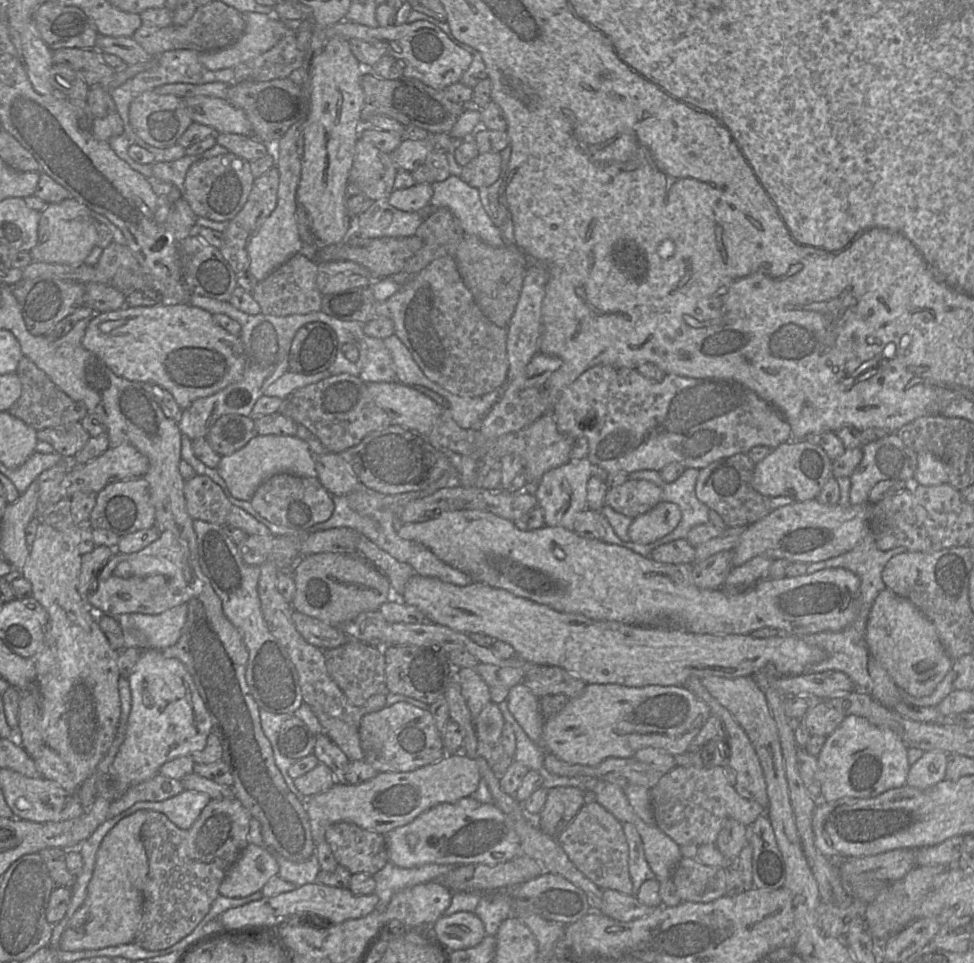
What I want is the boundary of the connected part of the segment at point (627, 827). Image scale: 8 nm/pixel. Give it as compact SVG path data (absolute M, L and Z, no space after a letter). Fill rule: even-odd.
M624 823L622 826L628 844L629 874L633 883L633 895L635 896L641 885L647 880L655 879L655 875L645 858L643 842L637 829L628 823Z

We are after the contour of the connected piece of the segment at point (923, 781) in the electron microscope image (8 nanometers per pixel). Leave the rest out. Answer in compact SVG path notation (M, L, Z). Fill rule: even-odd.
M924 751L923 755L910 765L906 785L924 789L946 779L947 754L944 751Z

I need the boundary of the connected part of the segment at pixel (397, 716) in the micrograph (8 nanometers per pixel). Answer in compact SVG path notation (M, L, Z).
M397 702L364 715L359 725L359 737L364 760L378 773L410 772L433 764L447 755L429 710L407 702Z

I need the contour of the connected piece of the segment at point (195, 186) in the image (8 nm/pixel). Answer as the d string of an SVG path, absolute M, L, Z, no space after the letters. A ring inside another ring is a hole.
M230 152L193 163L187 170L183 199L194 214L215 222L231 220L244 206L251 192L254 177L250 163Z

